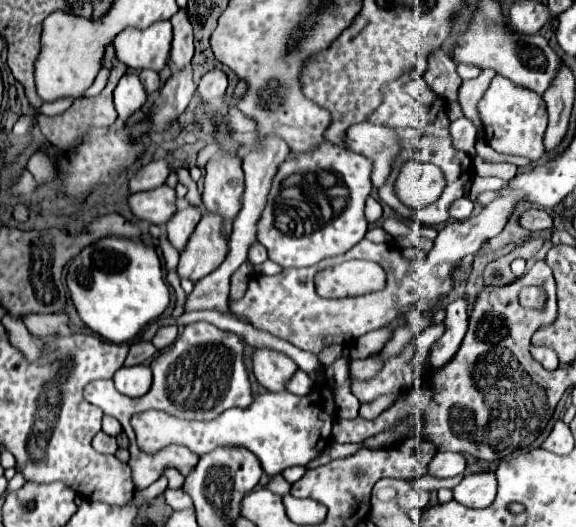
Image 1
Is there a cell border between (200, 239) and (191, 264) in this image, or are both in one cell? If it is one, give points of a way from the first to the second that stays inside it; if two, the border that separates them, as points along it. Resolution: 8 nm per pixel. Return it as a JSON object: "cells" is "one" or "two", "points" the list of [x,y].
{"cells":"one","points":[[192,252]]}

